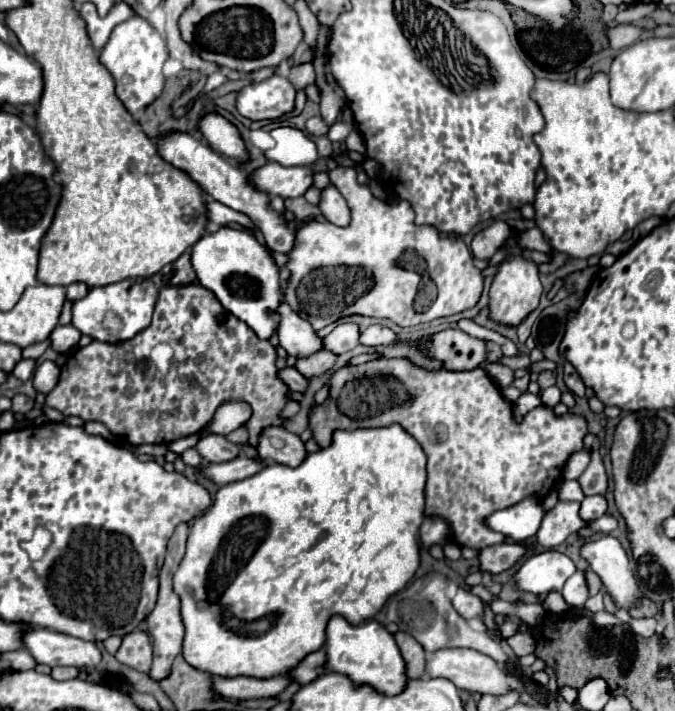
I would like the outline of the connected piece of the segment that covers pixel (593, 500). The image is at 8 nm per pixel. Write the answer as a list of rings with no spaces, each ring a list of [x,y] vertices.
[[[594,495],[594,497],[584,497],[582,501],[582,507],[580,507],[580,517],[584,521],[592,521],[592,519],[598,519],[606,513],[608,509],[608,501],[604,495]]]

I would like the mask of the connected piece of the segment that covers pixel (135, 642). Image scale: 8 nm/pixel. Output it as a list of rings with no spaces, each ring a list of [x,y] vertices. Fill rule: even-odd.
[[[132,631],[124,637],[116,659],[136,671],[148,673],[152,665],[152,645],[144,631]]]

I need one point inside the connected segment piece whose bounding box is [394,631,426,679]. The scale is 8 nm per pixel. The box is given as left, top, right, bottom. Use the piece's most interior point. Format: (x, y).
(413, 654)

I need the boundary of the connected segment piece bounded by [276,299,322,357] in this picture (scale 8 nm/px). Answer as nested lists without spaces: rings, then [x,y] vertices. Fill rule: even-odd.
[[[280,299],[276,311],[280,315],[276,335],[280,339],[280,347],[284,347],[288,355],[306,357],[322,349],[322,339],[312,331],[312,325],[306,319],[300,319],[286,301]]]

